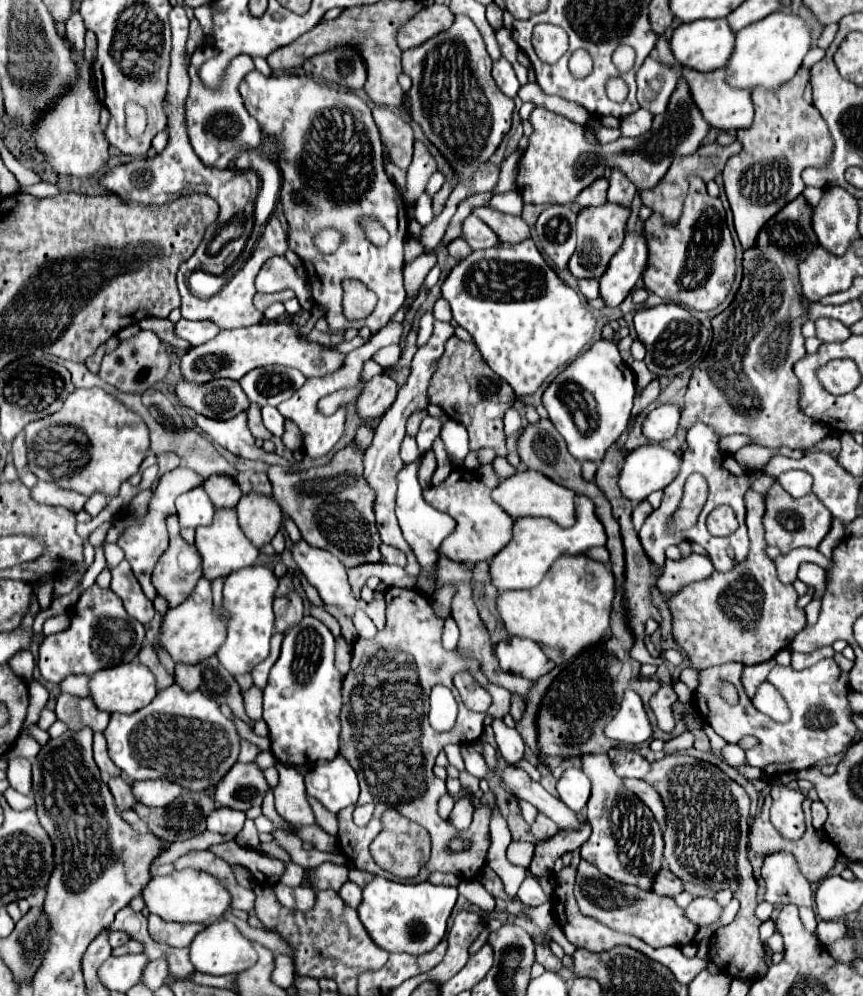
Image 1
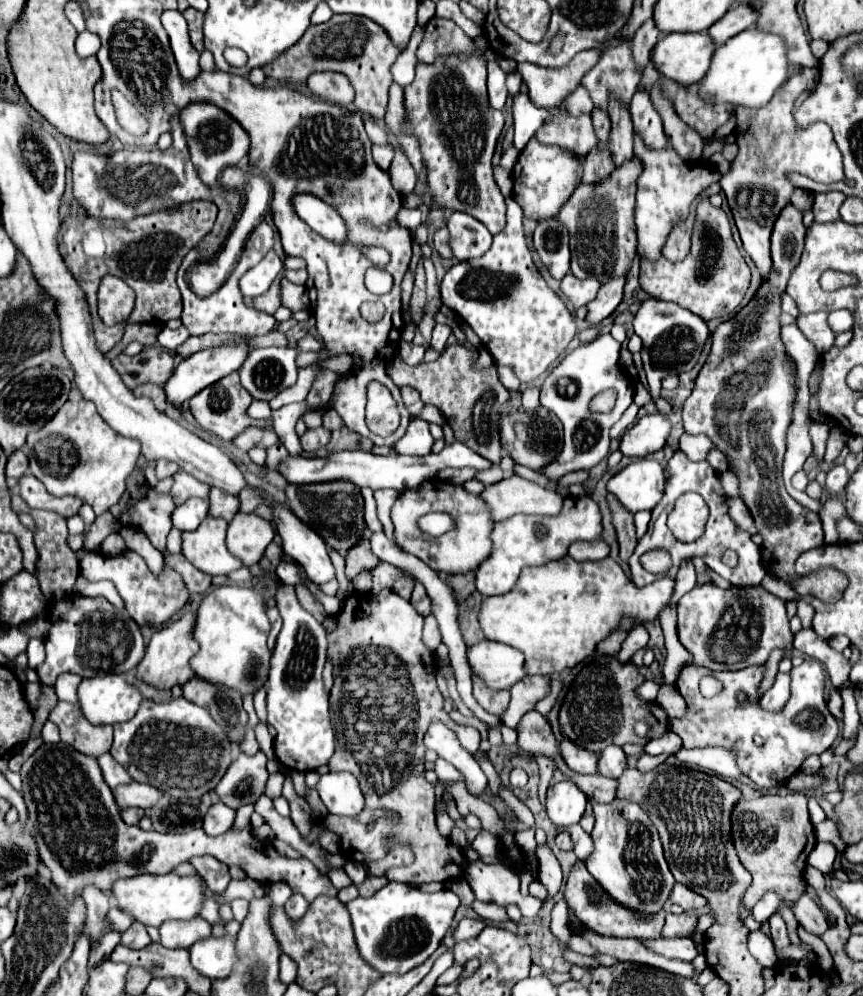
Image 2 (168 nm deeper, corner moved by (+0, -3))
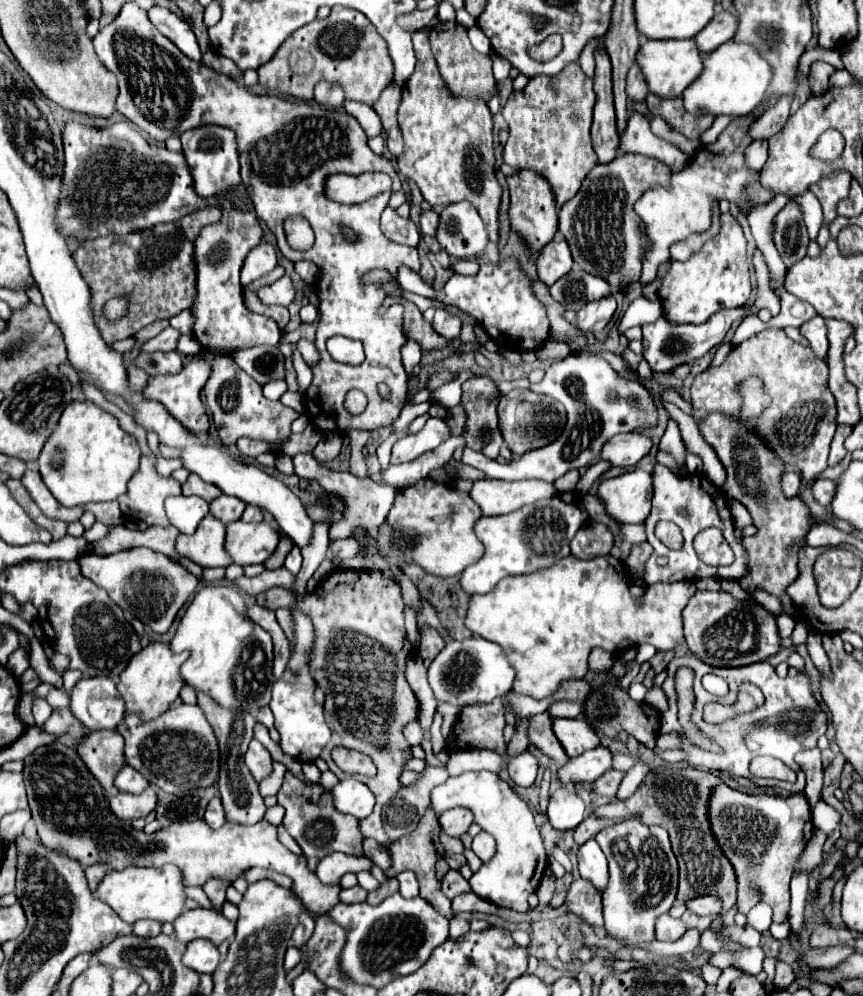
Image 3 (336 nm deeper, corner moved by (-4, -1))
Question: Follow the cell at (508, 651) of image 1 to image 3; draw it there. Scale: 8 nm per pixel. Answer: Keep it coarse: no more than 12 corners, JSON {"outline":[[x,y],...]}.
{"outline":[[483,637],[447,643],[427,675],[435,697],[489,703],[515,669]]}

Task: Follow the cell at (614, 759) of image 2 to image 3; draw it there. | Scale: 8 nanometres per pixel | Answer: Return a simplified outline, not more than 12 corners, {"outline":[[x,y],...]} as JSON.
{"outline":[[595,747],[559,769],[565,783],[597,781],[613,753]]}

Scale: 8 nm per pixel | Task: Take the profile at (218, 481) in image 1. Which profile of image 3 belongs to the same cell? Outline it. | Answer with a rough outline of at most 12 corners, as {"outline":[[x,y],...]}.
{"outline":[[231,495],[211,501],[211,515],[225,525],[241,519],[245,503]]}

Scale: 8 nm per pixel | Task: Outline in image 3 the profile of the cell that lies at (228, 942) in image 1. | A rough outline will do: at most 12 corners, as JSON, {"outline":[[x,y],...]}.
{"outline":[[211,941],[187,943],[183,963],[213,973],[221,955]]}

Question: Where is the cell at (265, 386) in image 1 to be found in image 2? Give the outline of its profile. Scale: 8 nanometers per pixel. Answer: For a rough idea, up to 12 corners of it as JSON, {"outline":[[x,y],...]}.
{"outline":[[255,349],[239,367],[253,399],[297,379],[297,349]]}

